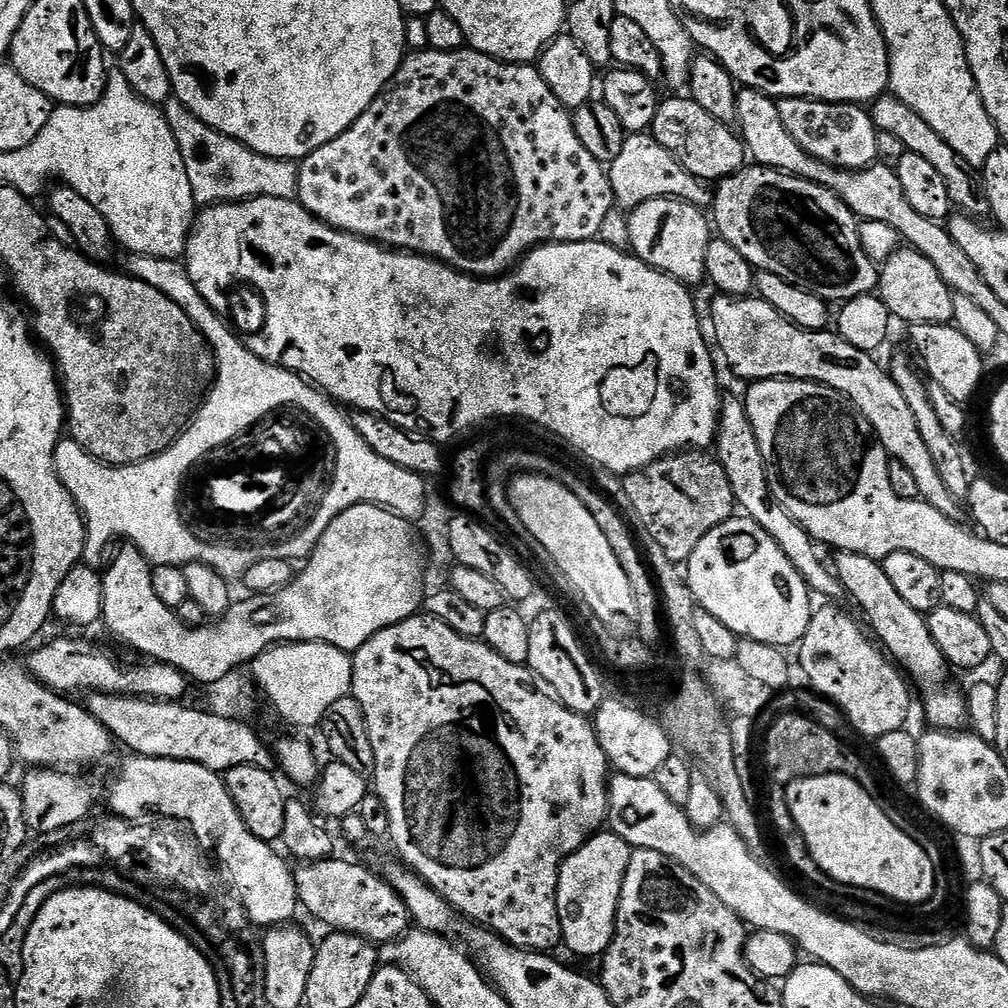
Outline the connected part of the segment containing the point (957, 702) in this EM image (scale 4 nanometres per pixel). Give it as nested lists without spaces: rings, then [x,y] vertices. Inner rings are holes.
[[[836,552],[834,571],[843,586],[847,599],[852,599],[864,611],[863,619],[881,648],[906,673],[913,685],[920,687],[924,695],[924,712],[933,729],[956,730],[970,715],[968,702],[963,691],[944,684],[944,675],[950,671],[948,659],[942,654],[938,642],[934,642],[934,634],[930,634],[925,613],[914,610],[908,605],[890,578],[886,578],[886,570],[881,561],[870,558],[866,554],[853,552]],[[908,671],[908,672],[907,672]],[[916,683],[916,684],[915,684]]]

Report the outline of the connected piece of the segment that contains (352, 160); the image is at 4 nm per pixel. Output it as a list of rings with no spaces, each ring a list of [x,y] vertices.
[[[467,46],[453,52],[443,52],[433,48],[409,51],[405,55],[404,61],[398,66],[398,70],[390,78],[388,85],[377,94],[374,102],[370,102],[367,110],[346,131],[338,134],[338,138],[318,146],[318,150],[314,150],[309,156],[305,156],[303,160],[299,161],[298,167],[300,170],[298,174],[298,190],[296,191],[298,202],[311,216],[318,217],[323,224],[329,224],[330,227],[342,232],[348,232],[352,236],[360,236],[364,240],[375,240],[376,243],[383,244],[393,250],[403,250],[405,252],[414,252],[421,256],[431,256],[433,260],[441,260],[443,264],[449,264],[457,272],[466,272],[469,276],[481,278],[495,278],[507,273],[523,257],[525,252],[530,252],[533,248],[538,248],[542,244],[561,244],[562,242],[582,242],[583,240],[597,239],[601,235],[600,231],[603,230],[604,223],[608,220],[608,215],[611,214],[612,208],[614,209],[612,187],[610,186],[610,178],[605,165],[600,164],[598,158],[594,158],[594,154],[590,154],[590,150],[586,150],[586,146],[582,146],[582,138],[578,138],[578,134],[574,130],[572,112],[564,108],[562,102],[558,102],[558,98],[554,98],[554,90],[550,90],[550,86],[546,86],[539,67],[532,64],[508,64],[504,60],[495,60],[486,54],[475,52],[473,48]]]

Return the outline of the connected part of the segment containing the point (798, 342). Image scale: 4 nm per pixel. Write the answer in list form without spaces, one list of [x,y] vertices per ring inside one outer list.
[[[720,294],[720,295],[717,295],[715,298],[717,300],[714,301],[713,304],[712,304],[712,332],[713,332],[714,335],[716,335],[716,344],[717,344],[717,345],[715,344],[715,347],[718,349],[718,352],[719,352],[718,347],[720,347],[720,352],[721,352],[722,355],[724,355],[725,362],[728,363],[729,366],[732,367],[733,370],[736,371],[737,374],[740,375],[742,379],[744,379],[744,382],[755,382],[757,380],[779,380],[781,378],[786,379],[786,380],[813,380],[814,382],[818,382],[819,384],[825,384],[826,386],[830,386],[834,390],[838,390],[839,392],[841,392],[841,394],[843,394],[843,396],[848,397],[849,401],[851,401],[851,403],[856,407],[856,409],[858,411],[860,411],[860,413],[862,413],[862,415],[866,418],[866,422],[870,422],[870,426],[874,430],[874,434],[880,440],[880,444],[885,448],[885,450],[888,451],[889,457],[891,457],[891,459],[893,459],[893,460],[897,460],[898,462],[902,462],[902,464],[904,466],[906,466],[906,470],[910,470],[910,474],[914,474],[914,479],[916,479],[916,483],[918,485],[918,497],[919,497],[919,499],[925,500],[925,502],[927,502],[930,506],[934,506],[934,510],[938,510],[938,514],[946,514],[946,518],[950,518],[951,520],[954,520],[954,521],[957,521],[957,522],[963,521],[965,519],[963,517],[963,516],[966,516],[965,505],[958,498],[954,498],[954,494],[950,494],[950,489],[949,489],[949,487],[946,486],[946,482],[942,482],[942,474],[938,474],[938,466],[934,466],[934,458],[930,458],[930,450],[926,450],[926,442],[922,442],[922,434],[921,434],[921,432],[918,431],[918,422],[917,422],[917,420],[915,420],[914,414],[910,410],[910,406],[906,406],[906,398],[902,398],[902,390],[898,390],[898,386],[896,385],[895,382],[892,381],[891,375],[889,375],[889,373],[887,371],[885,371],[885,369],[884,369],[884,372],[883,372],[882,369],[880,369],[879,362],[876,361],[876,360],[872,360],[872,359],[876,359],[876,358],[874,358],[873,353],[863,352],[862,350],[858,349],[856,346],[852,346],[850,344],[850,342],[843,340],[841,338],[841,336],[839,334],[837,334],[835,331],[825,330],[825,331],[822,331],[822,332],[811,332],[810,330],[806,330],[805,328],[800,328],[797,324],[790,323],[788,321],[788,319],[785,318],[785,316],[783,316],[782,314],[778,314],[778,310],[774,310],[774,306],[770,306],[769,304],[766,303],[766,301],[761,300],[759,298],[753,298],[751,295],[747,295],[747,296],[726,296],[726,295]]]

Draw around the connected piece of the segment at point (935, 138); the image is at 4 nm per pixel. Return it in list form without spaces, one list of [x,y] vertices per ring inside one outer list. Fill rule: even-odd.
[[[885,94],[873,100],[870,113],[879,131],[895,134],[901,140],[905,152],[919,154],[920,157],[926,158],[926,162],[936,167],[938,174],[942,174],[946,182],[946,190],[950,190],[953,209],[959,210],[963,215],[977,218],[989,215],[990,202],[984,193],[981,173],[974,166],[970,166],[970,162],[966,162],[966,158],[962,158],[962,154],[958,154],[958,150],[954,150],[954,146],[950,146],[950,142],[946,142],[942,134],[937,134],[934,126],[930,126],[926,118],[922,118],[922,114],[916,114],[910,106],[906,106],[906,102],[902,102],[891,94]]]

